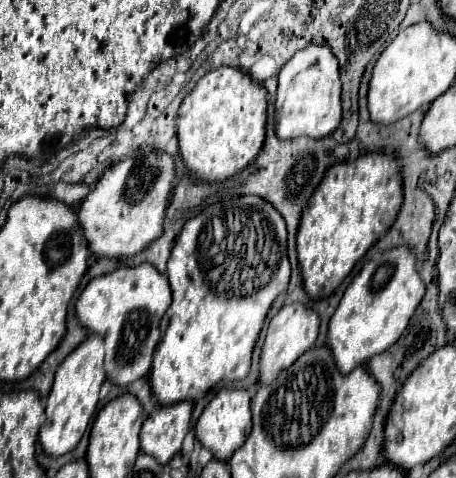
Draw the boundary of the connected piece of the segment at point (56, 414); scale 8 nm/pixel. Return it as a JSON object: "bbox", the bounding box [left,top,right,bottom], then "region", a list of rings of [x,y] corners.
{"bbox":[40,335,106,457],"region":[[[88,335],[56,369],[54,383],[46,399],[46,423],[40,429],[40,445],[46,455],[60,457],[76,449],[98,405],[100,387],[106,379],[104,369],[104,343],[96,335]]]}

